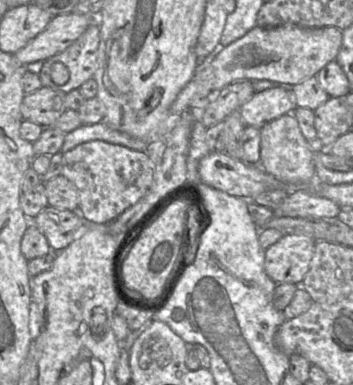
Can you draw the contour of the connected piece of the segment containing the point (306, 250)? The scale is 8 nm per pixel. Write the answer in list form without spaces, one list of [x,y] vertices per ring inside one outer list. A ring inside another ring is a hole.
[[[285,234],[265,250],[265,272],[277,284],[300,285],[309,270],[315,244],[306,235]]]

